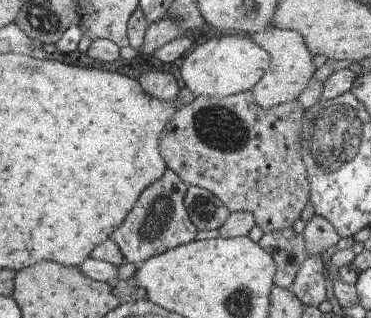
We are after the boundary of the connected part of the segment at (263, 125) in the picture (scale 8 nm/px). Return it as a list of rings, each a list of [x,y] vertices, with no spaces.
[[[252,90],[244,93],[236,94],[227,98],[197,96],[193,102],[188,105],[181,106],[169,123],[168,127],[163,133],[163,138],[160,144],[160,153],[166,160],[166,168],[174,171],[178,177],[183,178],[186,187],[198,186],[208,189],[216,194],[232,212],[249,211],[255,215],[257,225],[264,231],[265,234],[272,232],[279,232],[280,230],[291,228],[292,223],[298,219],[298,215],[302,213],[304,205],[308,203],[308,180],[306,179],[306,169],[300,161],[300,145],[298,145],[298,123],[300,123],[300,115],[302,115],[302,107],[298,105],[297,100],[291,102],[284,102],[283,104],[264,109],[261,105],[256,103]]]

